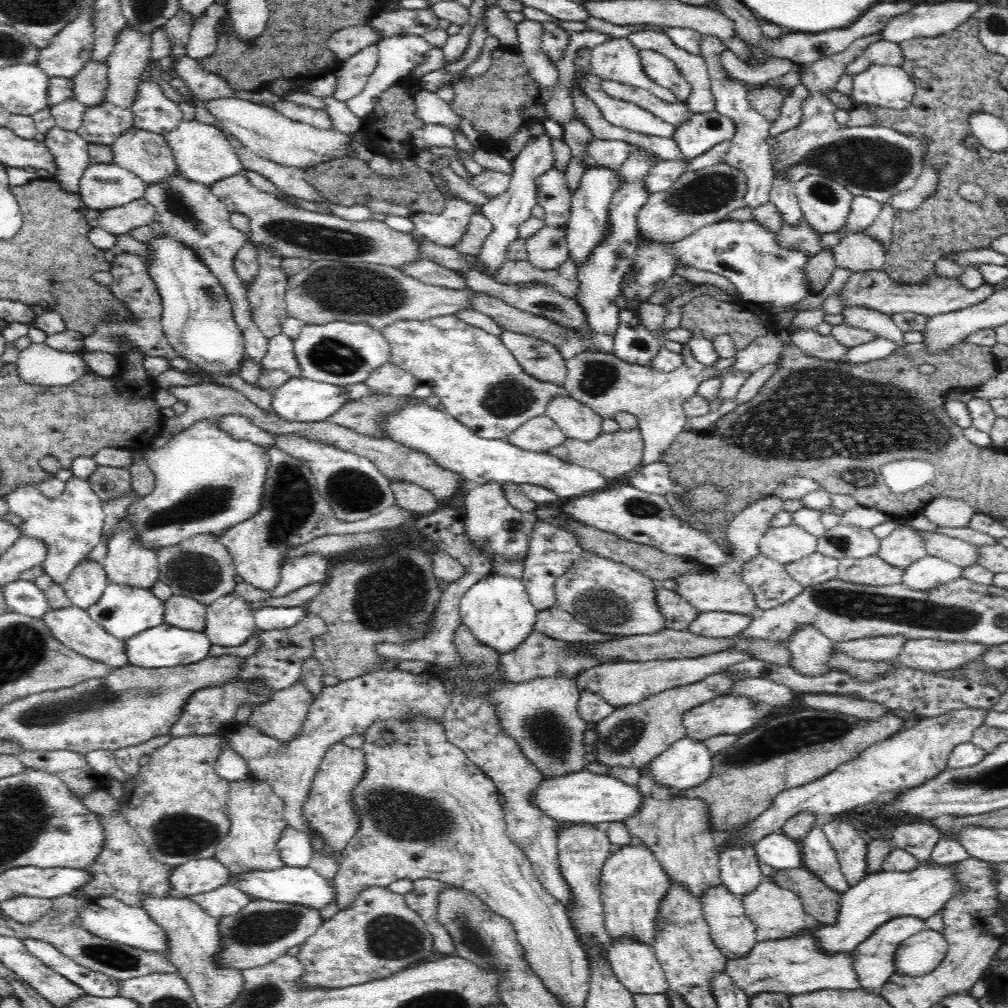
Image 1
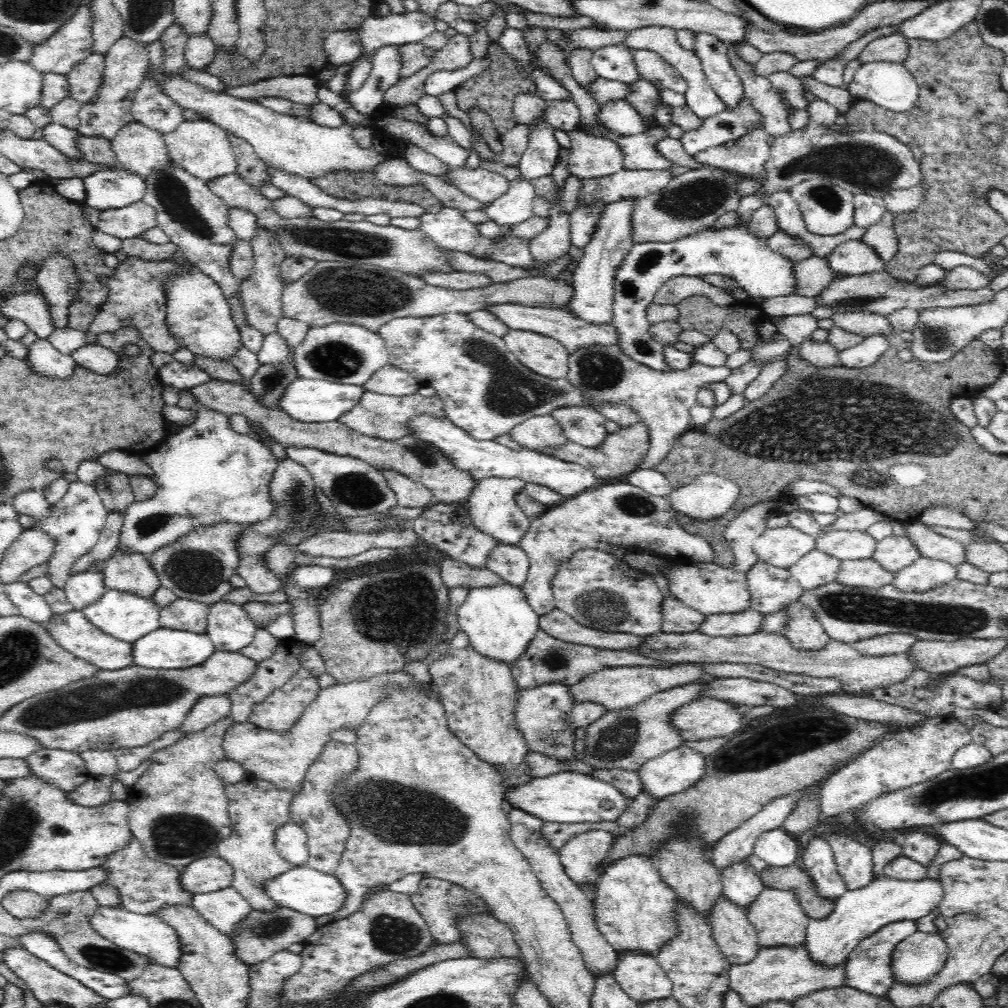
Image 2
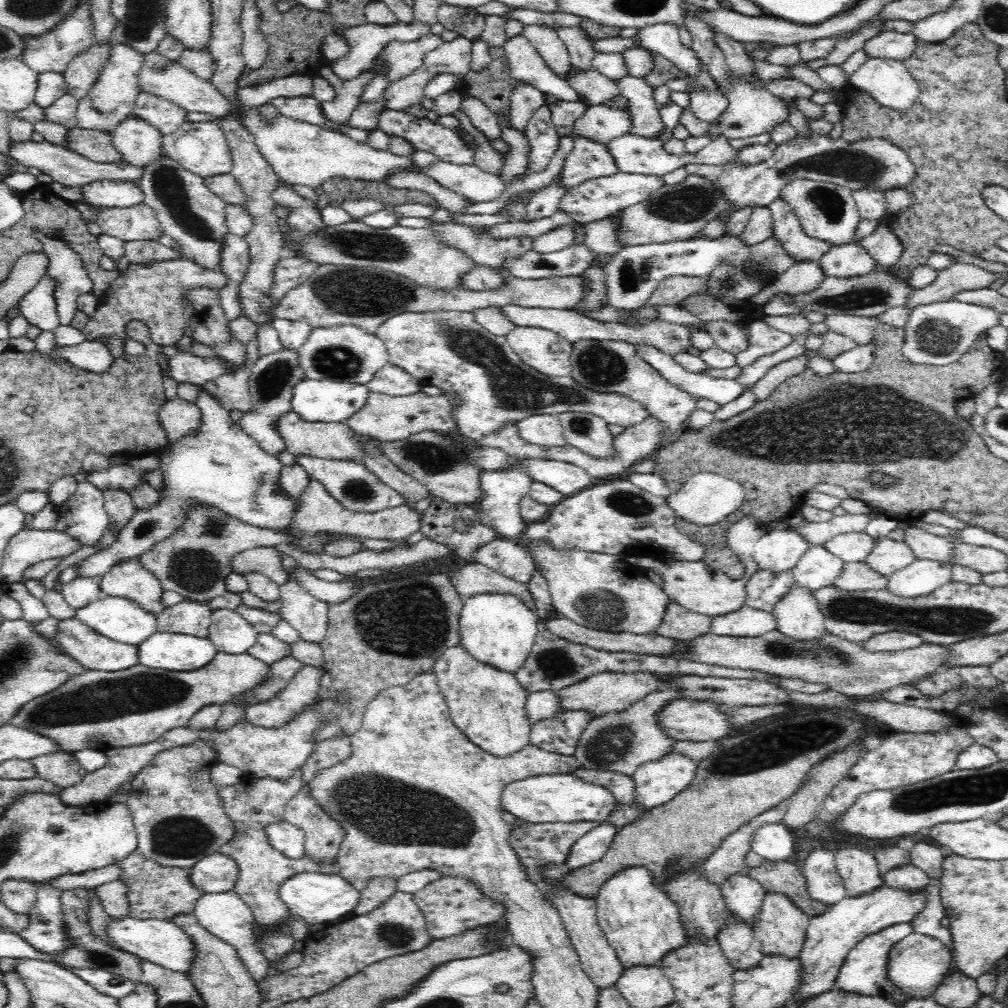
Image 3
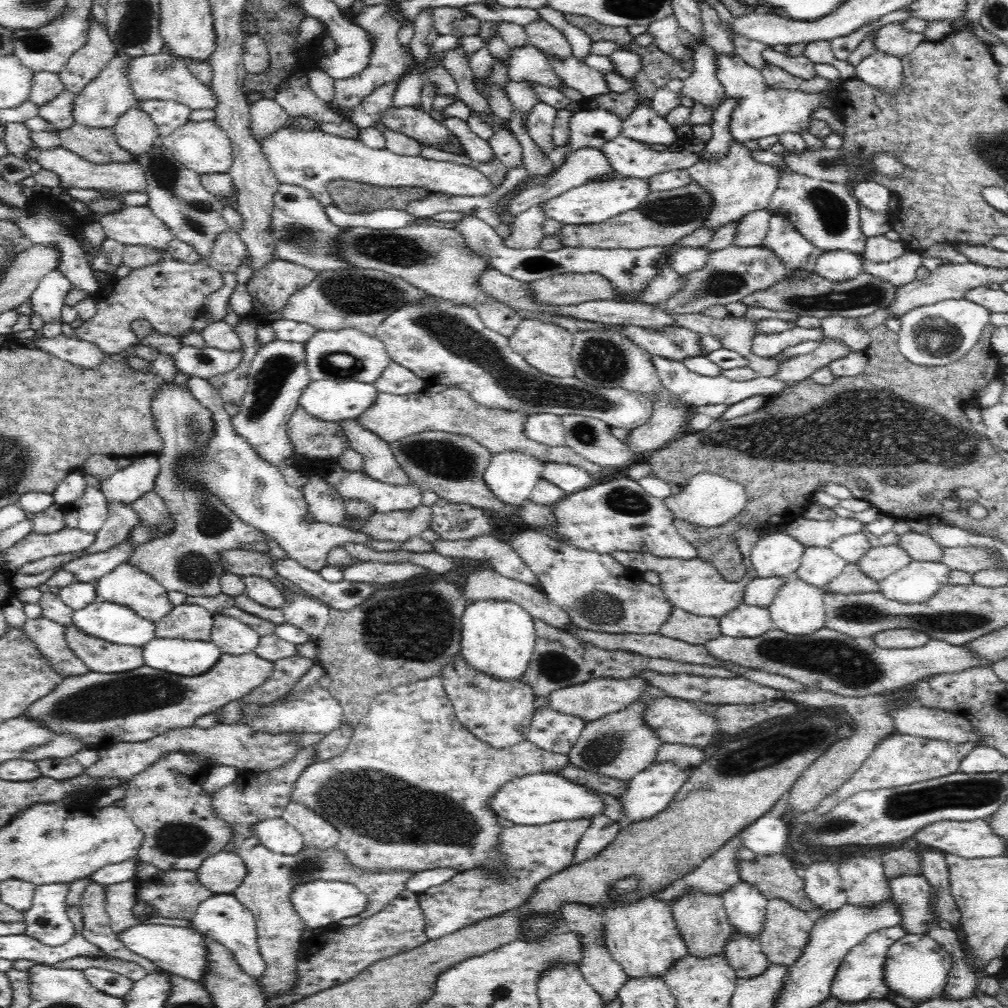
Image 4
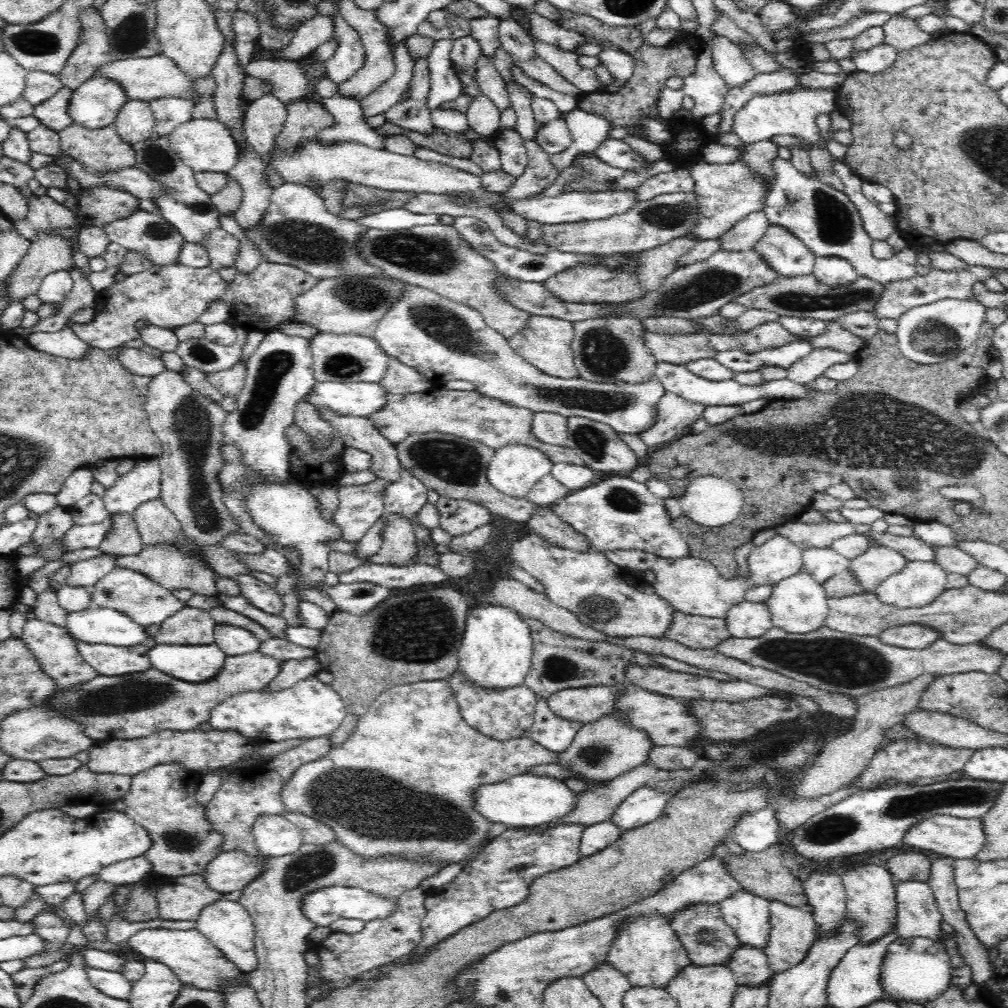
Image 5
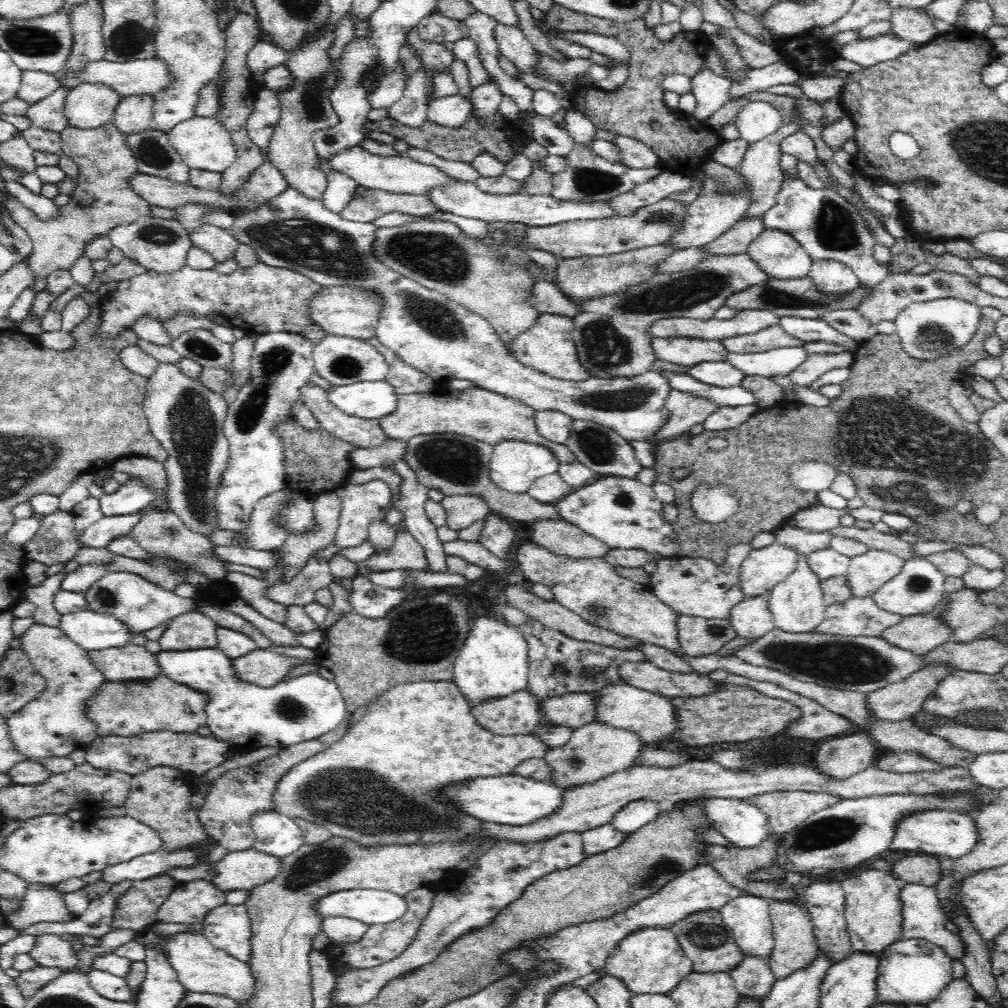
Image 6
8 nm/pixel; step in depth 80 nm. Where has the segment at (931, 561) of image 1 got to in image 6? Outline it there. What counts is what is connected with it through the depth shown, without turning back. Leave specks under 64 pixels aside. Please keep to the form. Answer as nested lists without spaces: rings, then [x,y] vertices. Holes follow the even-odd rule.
[[[917,556],[904,562],[900,574],[893,576],[873,595],[880,609],[905,617],[930,614],[938,607],[945,596],[945,576],[927,557]]]

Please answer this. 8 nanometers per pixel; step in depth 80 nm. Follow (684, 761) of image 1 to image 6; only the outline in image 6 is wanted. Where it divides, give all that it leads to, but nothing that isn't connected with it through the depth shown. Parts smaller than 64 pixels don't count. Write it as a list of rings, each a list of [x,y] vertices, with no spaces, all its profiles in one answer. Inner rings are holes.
[[[652,799],[633,800],[616,812],[611,823],[620,832],[628,834],[656,819],[663,806]]]

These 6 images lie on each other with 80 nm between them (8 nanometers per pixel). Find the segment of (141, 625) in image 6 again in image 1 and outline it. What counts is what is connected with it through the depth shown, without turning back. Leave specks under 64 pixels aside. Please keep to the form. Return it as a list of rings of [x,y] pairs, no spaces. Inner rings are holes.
[[[129,514],[124,518],[120,518],[116,530],[112,532],[112,536],[107,538],[107,549],[105,559],[101,562],[110,584],[124,584],[133,588],[152,588],[159,580],[158,555],[156,549],[144,547],[138,541],[139,535],[131,522],[129,522]]]

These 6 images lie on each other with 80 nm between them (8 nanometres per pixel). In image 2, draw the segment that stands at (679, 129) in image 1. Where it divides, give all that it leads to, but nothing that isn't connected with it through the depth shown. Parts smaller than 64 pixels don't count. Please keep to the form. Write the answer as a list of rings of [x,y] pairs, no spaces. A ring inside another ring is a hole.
[[[742,96],[742,102],[734,111],[724,110],[716,116],[704,118],[704,124],[696,130],[688,130],[679,138],[680,145],[690,156],[723,145],[728,140],[738,140],[756,126],[764,126],[764,118],[752,109],[751,102]]]

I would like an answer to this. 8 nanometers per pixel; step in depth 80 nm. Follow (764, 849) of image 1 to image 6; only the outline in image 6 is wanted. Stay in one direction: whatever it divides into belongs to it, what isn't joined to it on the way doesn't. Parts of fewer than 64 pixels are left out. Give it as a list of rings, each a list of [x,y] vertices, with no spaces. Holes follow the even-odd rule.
[[[708,797],[704,809],[707,824],[714,825],[714,830],[720,831],[728,841],[740,848],[754,848],[760,842],[774,837],[770,834],[768,815],[748,800]]]

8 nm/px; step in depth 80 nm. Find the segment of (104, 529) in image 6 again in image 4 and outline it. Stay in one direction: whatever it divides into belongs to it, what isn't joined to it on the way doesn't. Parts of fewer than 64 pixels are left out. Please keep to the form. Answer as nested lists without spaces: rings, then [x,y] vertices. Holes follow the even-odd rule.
[[[64,529],[54,534],[30,532],[28,536],[13,544],[3,554],[3,572],[13,577],[28,562],[44,557],[84,551],[94,544],[96,537],[97,535],[78,529]]]

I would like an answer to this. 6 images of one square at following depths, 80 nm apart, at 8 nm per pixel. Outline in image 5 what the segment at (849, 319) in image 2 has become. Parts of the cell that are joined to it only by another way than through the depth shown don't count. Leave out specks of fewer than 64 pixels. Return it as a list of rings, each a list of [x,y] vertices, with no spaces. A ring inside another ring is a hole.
[[[826,321],[826,330],[818,336],[810,338],[812,347],[815,348],[834,348],[846,354],[856,356],[867,343],[860,335],[852,334],[846,330],[844,325],[838,321]]]

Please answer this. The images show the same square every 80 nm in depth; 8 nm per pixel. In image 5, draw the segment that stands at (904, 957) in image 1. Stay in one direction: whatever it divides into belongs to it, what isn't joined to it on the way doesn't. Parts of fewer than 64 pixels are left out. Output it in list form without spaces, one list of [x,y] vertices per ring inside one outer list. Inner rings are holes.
[[[899,937],[887,947],[880,972],[885,999],[926,1005],[951,986],[951,956],[946,946],[928,937]]]

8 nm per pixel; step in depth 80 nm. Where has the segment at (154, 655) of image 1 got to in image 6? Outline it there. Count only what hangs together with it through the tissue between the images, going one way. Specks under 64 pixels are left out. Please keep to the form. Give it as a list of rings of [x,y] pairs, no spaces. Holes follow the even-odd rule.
[[[218,647],[197,648],[184,650],[162,649],[156,654],[157,663],[161,672],[172,680],[186,684],[198,691],[208,693],[208,704],[204,710],[207,714],[207,726],[212,736],[230,745],[236,746],[239,750],[262,748],[263,746],[279,746],[282,749],[307,740],[314,740],[322,737],[328,732],[336,731],[348,712],[346,701],[332,678],[326,678],[317,672],[306,672],[296,678],[281,681],[271,687],[264,688],[249,682],[244,682],[237,677],[231,658],[226,656]]]

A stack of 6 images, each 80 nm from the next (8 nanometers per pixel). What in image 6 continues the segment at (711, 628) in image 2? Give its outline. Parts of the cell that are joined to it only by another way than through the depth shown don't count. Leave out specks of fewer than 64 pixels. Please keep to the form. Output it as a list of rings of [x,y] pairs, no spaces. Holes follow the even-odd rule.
[[[768,596],[750,597],[732,608],[729,619],[738,637],[757,639],[775,629]]]

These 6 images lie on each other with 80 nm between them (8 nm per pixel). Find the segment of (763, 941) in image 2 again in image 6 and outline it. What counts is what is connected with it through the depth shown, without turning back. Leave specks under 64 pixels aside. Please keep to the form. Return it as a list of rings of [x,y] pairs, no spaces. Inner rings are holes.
[[[771,900],[769,915],[773,924],[775,946],[772,954],[770,954],[770,960],[766,962],[777,979],[784,980],[792,972],[798,972],[800,968],[810,966],[816,960],[819,947],[808,911],[800,908],[800,905],[796,905],[796,902]]]

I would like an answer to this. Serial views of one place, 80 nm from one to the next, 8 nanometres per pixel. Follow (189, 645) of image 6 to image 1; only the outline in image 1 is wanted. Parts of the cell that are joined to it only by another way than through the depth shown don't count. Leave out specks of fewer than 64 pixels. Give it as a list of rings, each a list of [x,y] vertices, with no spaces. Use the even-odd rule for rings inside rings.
[[[173,594],[164,606],[164,623],[186,630],[205,630],[207,606],[198,600]]]

